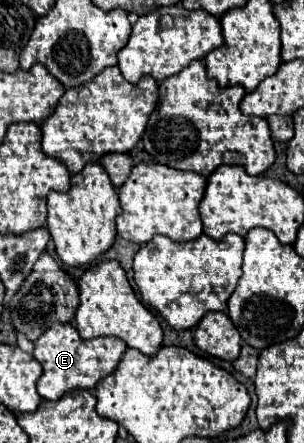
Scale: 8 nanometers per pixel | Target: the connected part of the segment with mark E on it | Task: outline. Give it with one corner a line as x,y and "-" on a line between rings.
52,322
44,330
44,334
34,342
34,358
44,368
44,374
38,380
38,394
46,400
58,400
62,394
74,388
92,390
102,376
108,376
116,368
124,350
126,350
124,340
118,340
114,336
84,340
80,338
74,324

